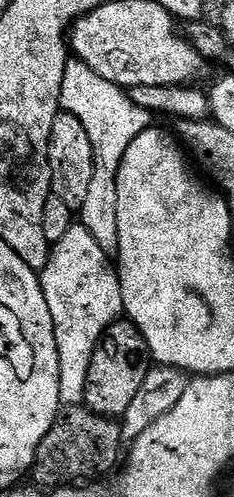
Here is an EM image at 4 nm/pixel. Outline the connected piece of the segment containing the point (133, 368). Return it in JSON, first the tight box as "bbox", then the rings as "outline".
{"bbox":[83,318,153,417],"outline":[[[127,318],[112,321],[93,352],[83,403],[103,416],[124,417],[126,410],[130,410],[130,402],[134,402],[138,389],[142,387],[142,382],[146,382],[146,374],[153,366],[146,338],[142,338],[138,326]]]}

